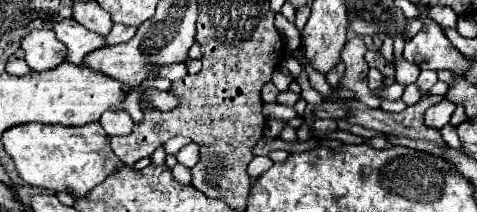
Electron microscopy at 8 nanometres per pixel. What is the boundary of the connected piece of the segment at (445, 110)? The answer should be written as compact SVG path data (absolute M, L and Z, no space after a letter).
M443 98L439 104L431 106L425 112L425 124L431 128L443 128L445 124L449 124L449 118L453 112L455 112L455 104L449 102L447 98Z

